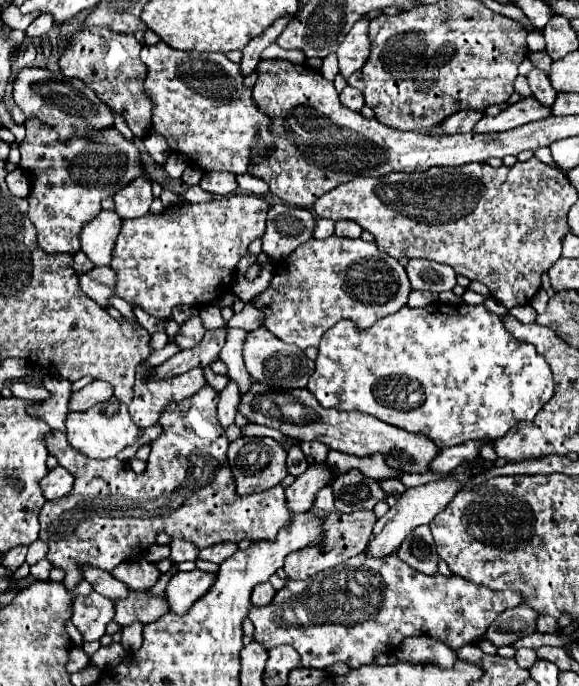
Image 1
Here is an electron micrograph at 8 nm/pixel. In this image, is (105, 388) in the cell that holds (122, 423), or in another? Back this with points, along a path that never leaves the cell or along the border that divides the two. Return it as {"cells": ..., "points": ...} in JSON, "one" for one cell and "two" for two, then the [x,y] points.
{"cells":"two","points":[[69,412],[88,411],[88,409],[95,407],[96,403],[107,401],[108,399],[111,399],[113,396]]}

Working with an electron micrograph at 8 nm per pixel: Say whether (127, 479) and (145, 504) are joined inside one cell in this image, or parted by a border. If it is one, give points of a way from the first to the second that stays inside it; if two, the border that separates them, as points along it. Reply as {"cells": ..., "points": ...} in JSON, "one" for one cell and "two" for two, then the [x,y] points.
{"cells":"one","points":[[132,492]]}

